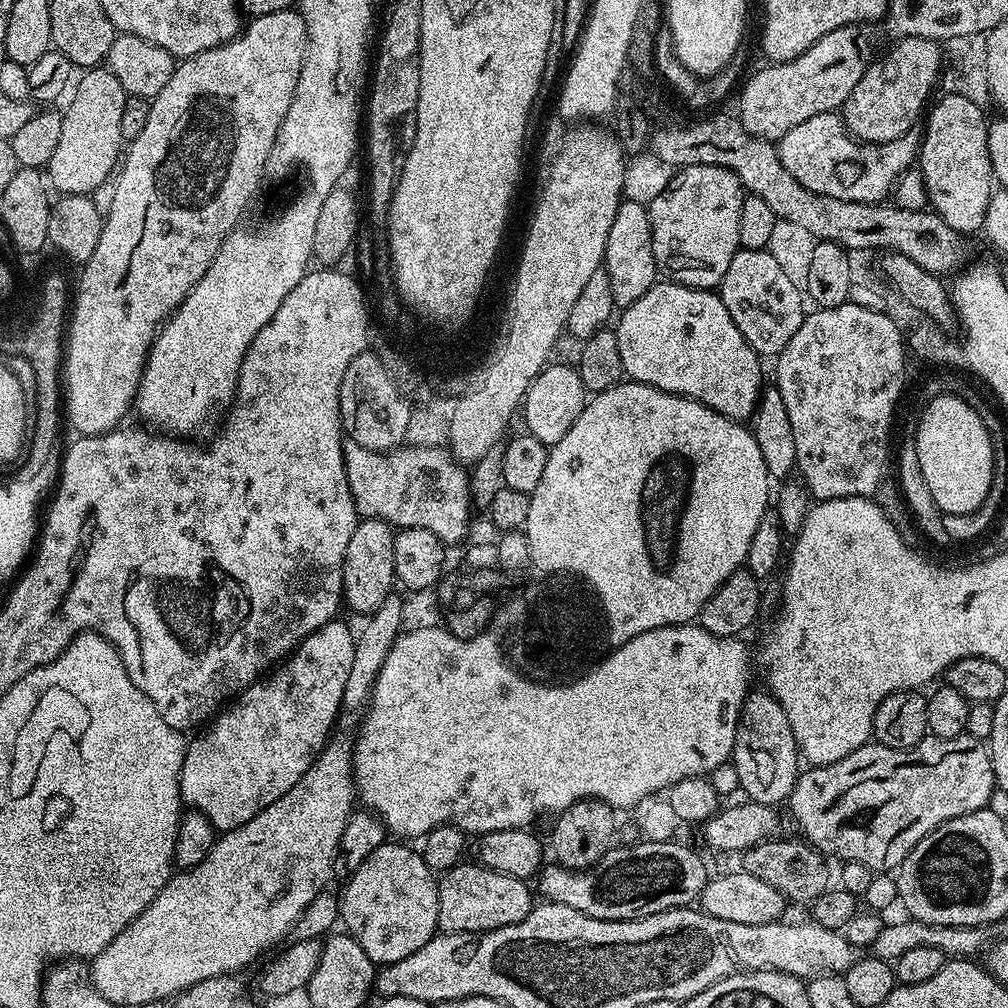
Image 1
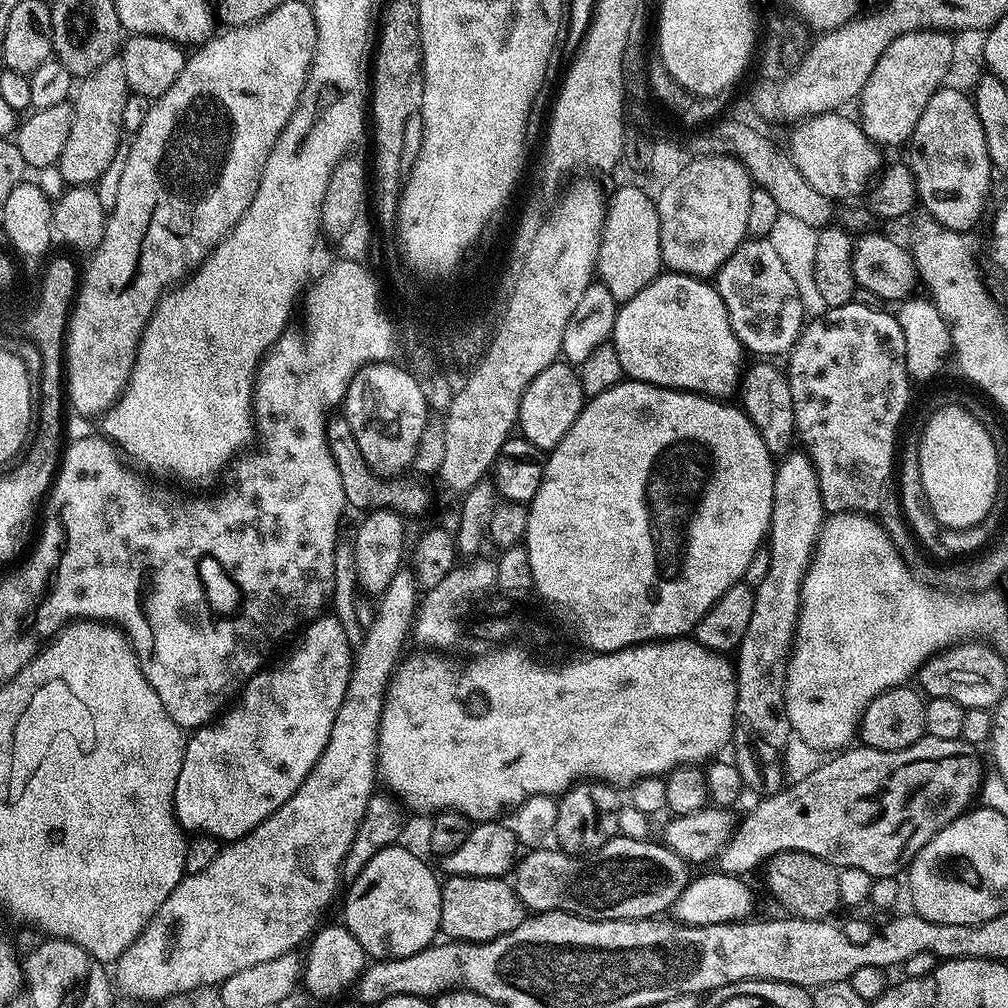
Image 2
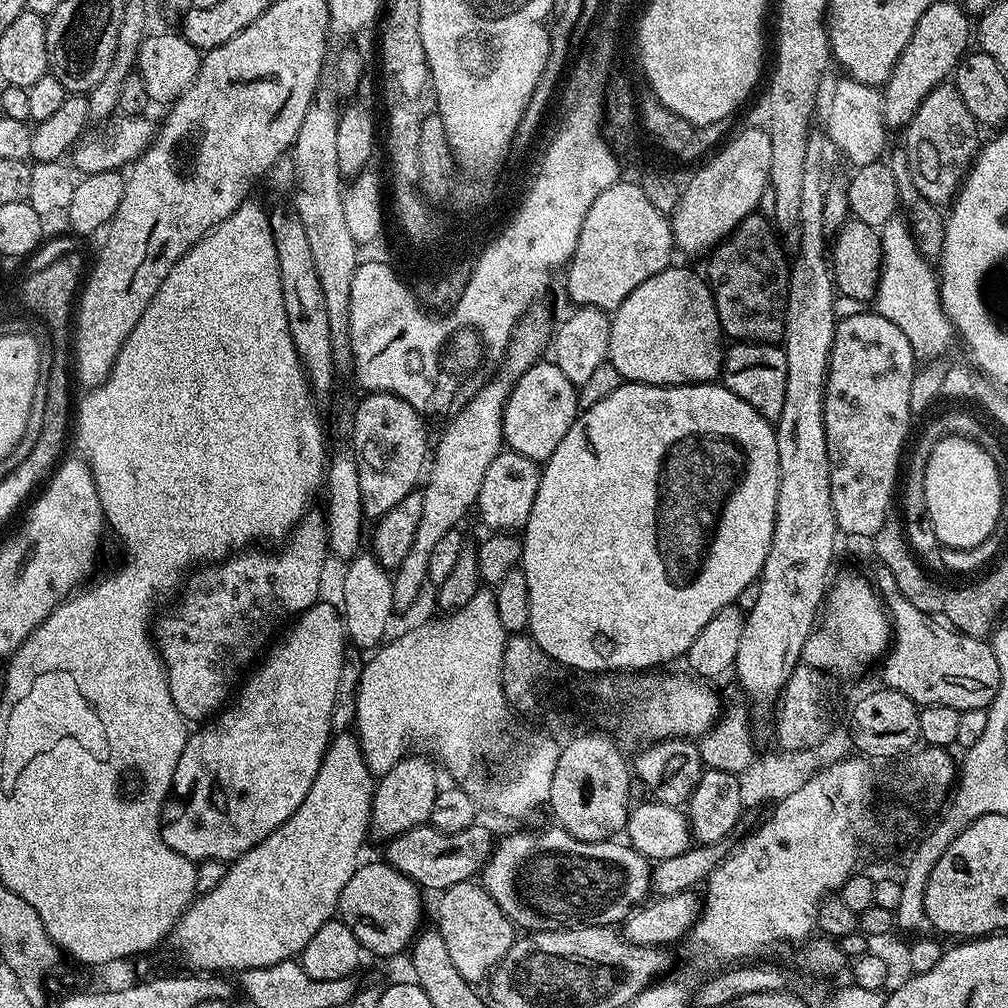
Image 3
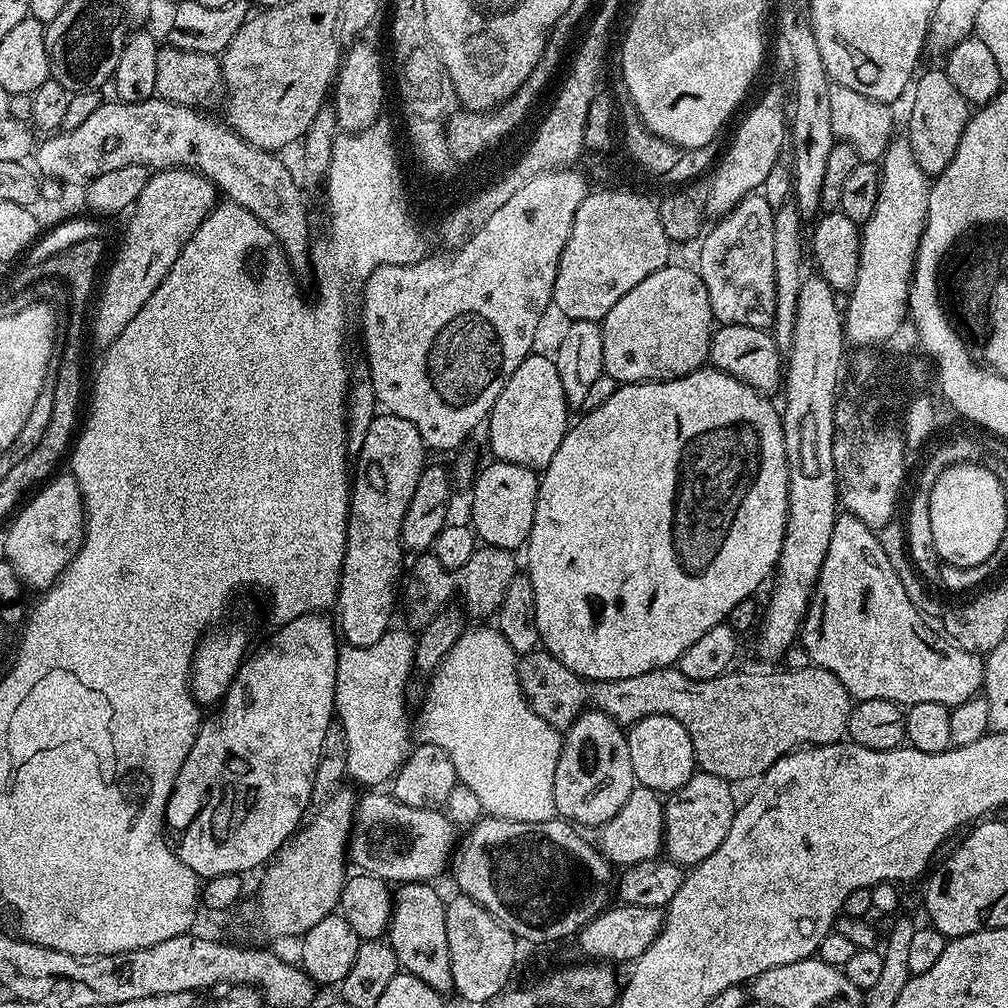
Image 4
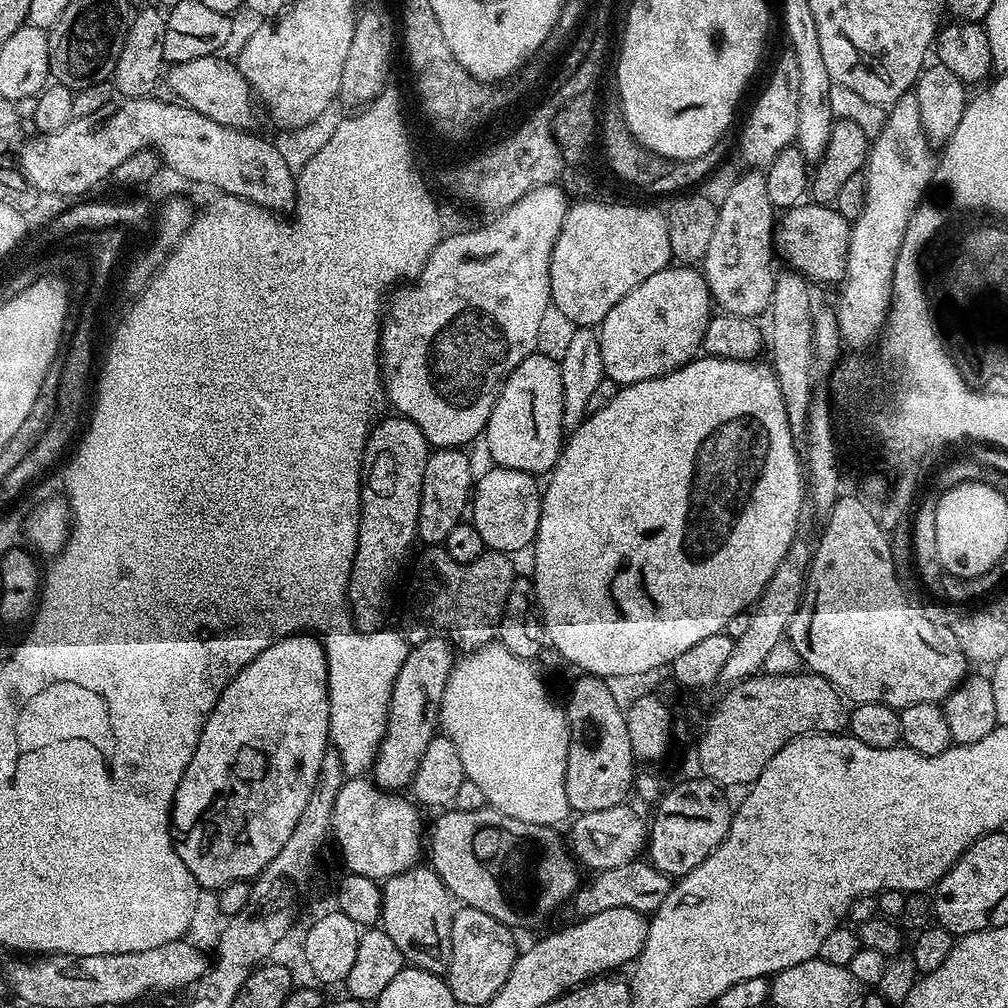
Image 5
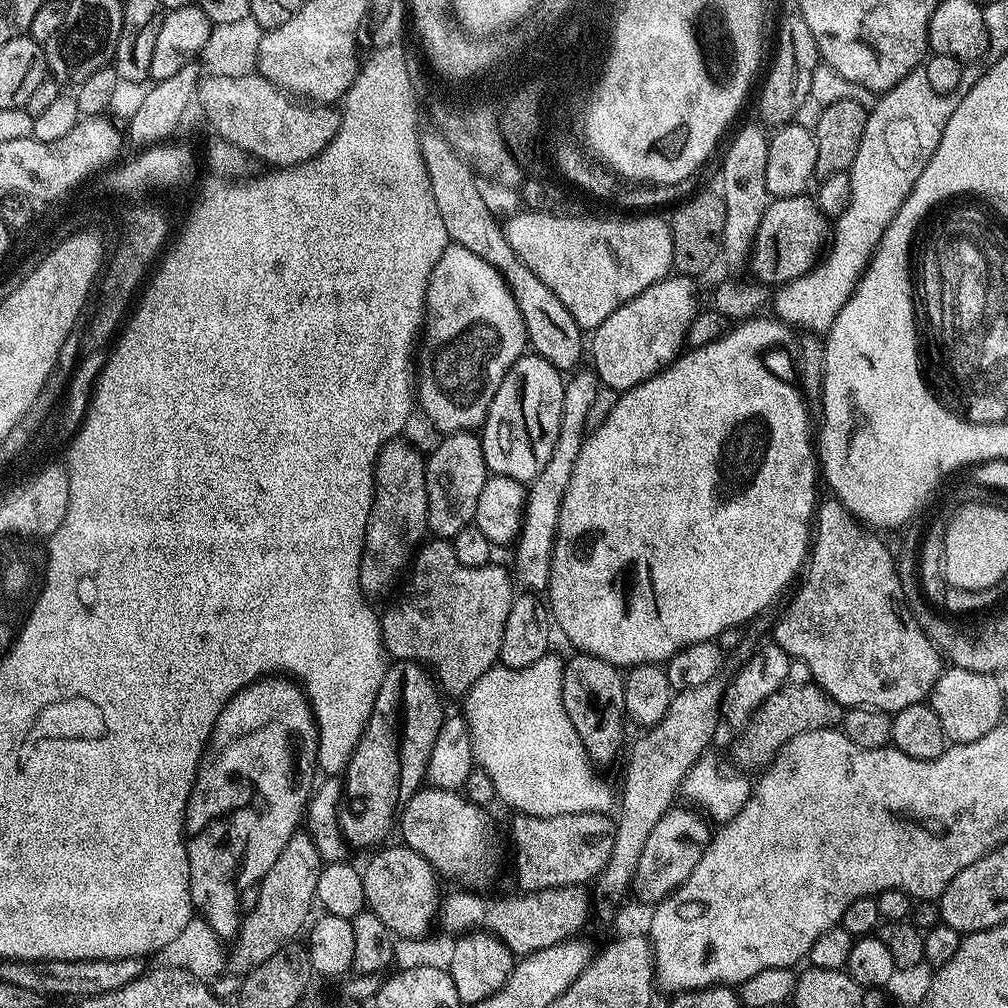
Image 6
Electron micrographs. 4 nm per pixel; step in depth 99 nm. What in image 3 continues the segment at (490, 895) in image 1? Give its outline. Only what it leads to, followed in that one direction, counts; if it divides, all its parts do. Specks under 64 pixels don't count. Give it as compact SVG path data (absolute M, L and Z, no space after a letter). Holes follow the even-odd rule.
M463 880L454 886L443 889L439 893L440 905L436 908L435 927L442 934L442 942L446 942L446 950L450 954L450 962L466 978L469 984L479 985L479 980L487 981L493 968L499 964L501 958L510 950L510 946L518 939L517 929L514 927L511 918L503 912L486 891L483 883Z

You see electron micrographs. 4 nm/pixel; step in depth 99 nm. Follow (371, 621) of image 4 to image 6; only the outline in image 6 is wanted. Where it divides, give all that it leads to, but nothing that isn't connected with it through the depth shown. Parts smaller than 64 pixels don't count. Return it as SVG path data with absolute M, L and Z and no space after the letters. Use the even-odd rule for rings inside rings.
M404 438L386 442L380 448L376 469L372 472L372 513L360 563L360 589L365 597L386 595L396 575L409 567L414 553L425 539L428 532L425 463L422 452L420 456L419 450L407 444Z

